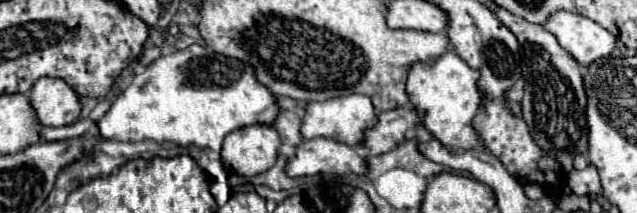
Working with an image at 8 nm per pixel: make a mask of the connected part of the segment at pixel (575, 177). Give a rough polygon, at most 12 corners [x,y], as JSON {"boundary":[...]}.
{"boundary":[[594,165],[572,171],[568,185],[578,197],[602,193],[600,175]]}

